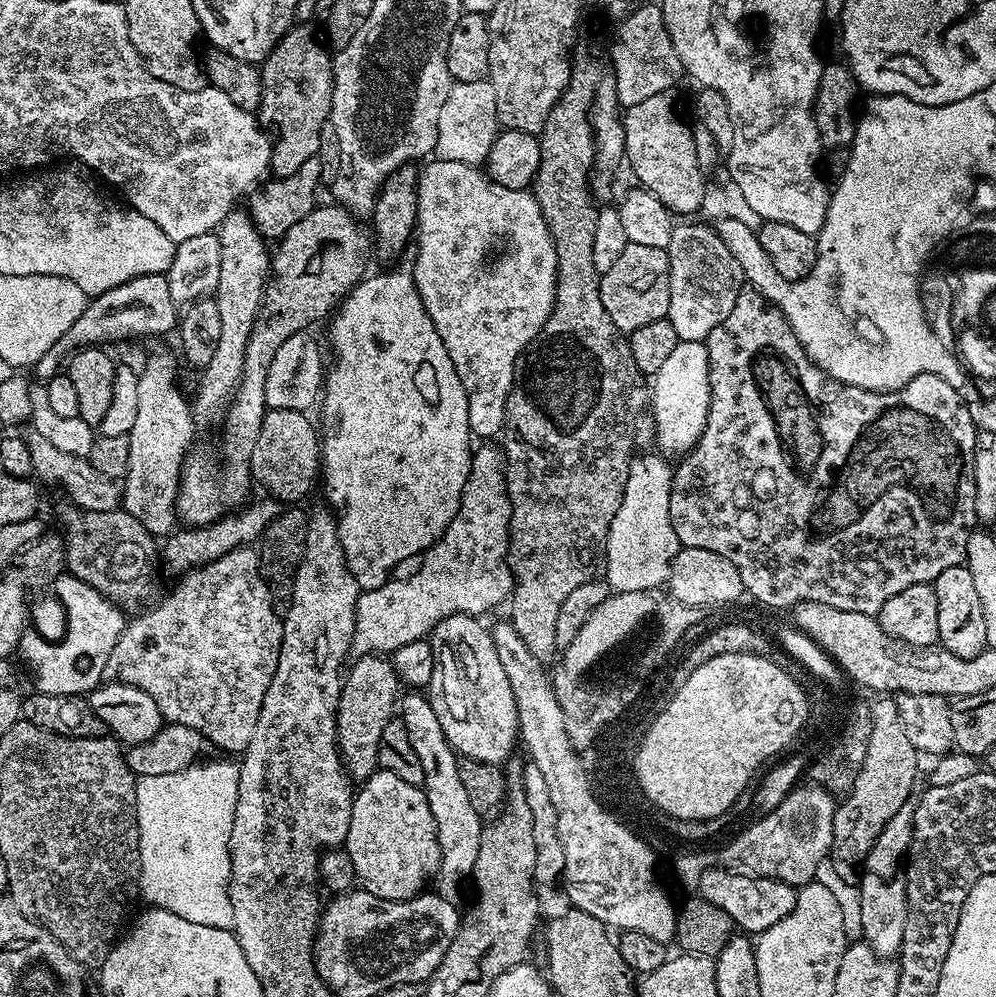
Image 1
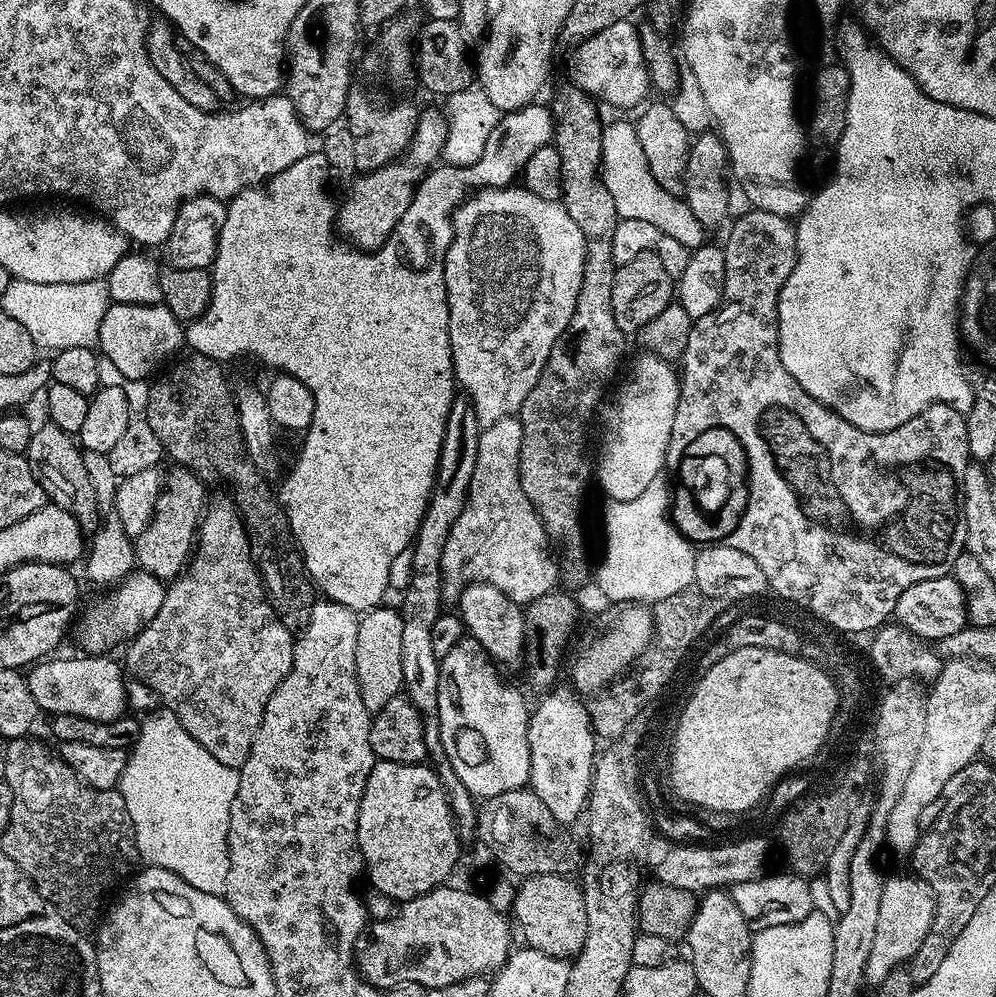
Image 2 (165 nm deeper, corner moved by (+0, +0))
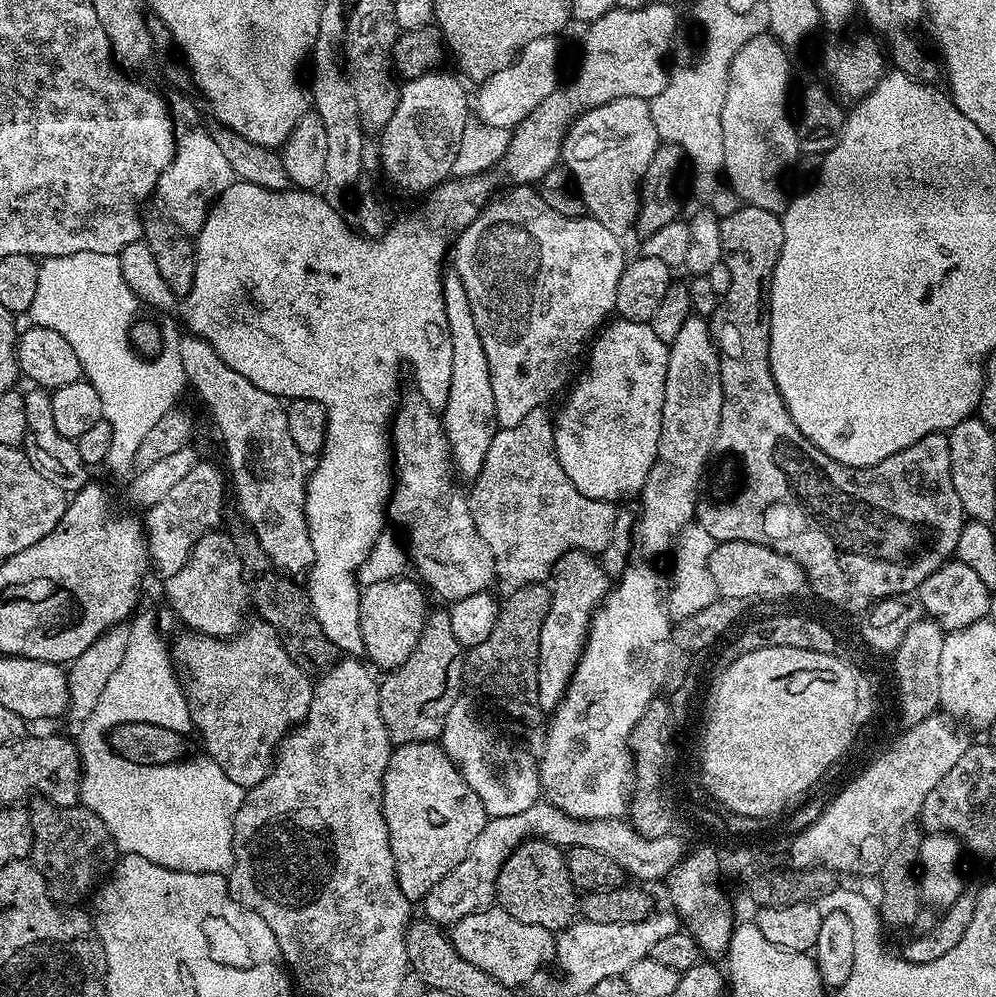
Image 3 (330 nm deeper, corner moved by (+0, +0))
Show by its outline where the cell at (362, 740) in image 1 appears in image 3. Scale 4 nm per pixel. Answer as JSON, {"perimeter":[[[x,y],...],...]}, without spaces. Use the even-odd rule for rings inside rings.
{"perimeter":[[[408,579],[374,582],[360,593],[363,655],[373,669],[391,670],[402,666],[402,662],[406,662],[406,658],[414,654],[414,646],[418,646],[420,641],[424,619],[428,616],[430,606],[424,602],[425,589],[415,579]]]}

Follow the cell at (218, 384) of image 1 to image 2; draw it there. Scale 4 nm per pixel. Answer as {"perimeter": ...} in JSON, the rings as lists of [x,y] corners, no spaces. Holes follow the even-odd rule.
{"perimeter":[[[231,499],[220,500],[217,504],[209,503],[205,507],[200,517],[192,558],[189,560],[187,568],[183,569],[180,575],[165,587],[162,608],[158,614],[154,615],[149,624],[143,626],[135,636],[131,637],[128,644],[132,645],[128,648],[129,669],[127,668],[127,671],[129,673],[132,671],[132,676],[137,681],[144,683],[152,691],[155,699],[160,704],[164,703],[176,715],[175,723],[184,728],[186,734],[190,734],[190,738],[194,738],[194,742],[198,742],[206,750],[210,750],[210,754],[214,754],[214,758],[218,758],[218,762],[222,762],[222,766],[230,766],[239,770],[250,754],[250,746],[254,746],[254,734],[258,734],[258,730],[262,726],[262,714],[266,710],[266,702],[270,702],[270,694],[274,694],[274,690],[286,678],[286,674],[290,674],[293,643],[294,634],[286,626],[282,626],[278,614],[274,614],[274,610],[270,606],[263,584],[260,583],[260,573],[257,572],[256,564],[252,561],[250,542],[244,529],[244,520],[240,517],[240,511],[236,509],[235,503]]]}

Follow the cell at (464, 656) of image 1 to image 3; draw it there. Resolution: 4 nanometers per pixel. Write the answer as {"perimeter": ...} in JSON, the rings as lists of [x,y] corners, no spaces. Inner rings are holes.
{"perimeter":[[[461,698],[450,706],[450,714],[446,714],[446,726],[439,738],[444,752],[452,761],[454,766],[462,774],[464,781],[478,794],[482,806],[488,812],[489,817],[505,816],[506,814],[522,814],[529,806],[534,806],[541,799],[542,789],[540,786],[540,765],[537,757],[532,756],[524,748],[507,748],[500,740],[484,733],[480,720],[476,717],[476,708],[467,698]]]}

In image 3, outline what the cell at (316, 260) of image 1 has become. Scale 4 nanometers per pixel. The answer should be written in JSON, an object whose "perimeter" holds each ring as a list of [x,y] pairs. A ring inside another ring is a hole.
{"perimeter":[[[444,71],[404,80],[398,106],[394,106],[390,122],[386,122],[378,136],[380,164],[404,192],[427,194],[452,176],[454,158],[458,158],[458,146],[462,146],[462,134],[470,123],[470,92],[468,96],[465,81],[459,75],[451,76]]]}

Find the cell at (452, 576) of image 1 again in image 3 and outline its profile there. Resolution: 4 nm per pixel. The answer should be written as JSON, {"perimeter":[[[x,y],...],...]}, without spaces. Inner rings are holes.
{"perimeter":[[[535,408],[530,410],[530,414],[526,414],[526,418],[522,418],[522,422],[518,422],[518,426],[510,426],[509,428],[500,428],[497,431],[494,442],[490,442],[490,450],[486,450],[486,462],[482,462],[482,470],[471,481],[470,488],[472,492],[467,493],[468,497],[468,513],[474,518],[478,534],[482,538],[486,538],[486,546],[490,546],[490,554],[494,554],[494,562],[496,563],[496,574],[501,581],[505,580],[508,586],[519,586],[521,584],[542,584],[545,583],[552,575],[552,567],[558,562],[558,558],[562,558],[568,552],[587,552],[589,554],[603,553],[609,541],[612,540],[612,534],[616,527],[617,509],[612,508],[613,505],[607,500],[595,500],[594,498],[586,498],[586,494],[582,494],[570,482],[570,478],[566,478],[566,470],[562,470],[562,466],[556,457],[556,433],[554,431],[554,420],[551,415],[547,416],[544,408]]]}

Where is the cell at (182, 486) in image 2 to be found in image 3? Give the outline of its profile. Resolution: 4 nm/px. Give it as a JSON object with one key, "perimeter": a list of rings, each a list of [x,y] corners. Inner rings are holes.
{"perimeter":[[[224,530],[207,532],[194,546],[186,566],[163,581],[167,607],[173,617],[189,629],[206,636],[235,636],[245,623],[244,607],[250,604],[246,595],[246,569],[234,546],[232,536]]]}

